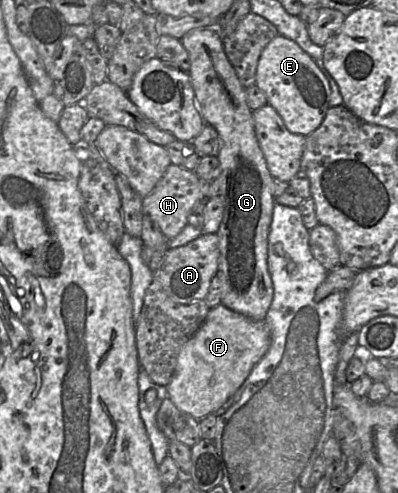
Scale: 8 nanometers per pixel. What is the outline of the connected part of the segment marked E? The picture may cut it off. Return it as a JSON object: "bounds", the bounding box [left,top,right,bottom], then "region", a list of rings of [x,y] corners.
{"bounds":[255,34,330,136],"region":[[[280,34],[261,52],[255,85],[265,94],[267,104],[277,111],[287,129],[294,134],[309,136],[321,125],[330,108],[330,85],[320,68],[295,41]]]}

